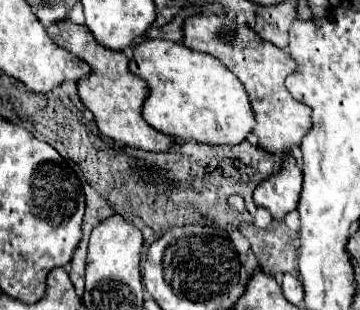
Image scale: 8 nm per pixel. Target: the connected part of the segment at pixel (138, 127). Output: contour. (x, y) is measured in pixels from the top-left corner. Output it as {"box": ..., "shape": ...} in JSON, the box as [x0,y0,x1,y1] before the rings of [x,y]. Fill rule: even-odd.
{"box":[47,19,175,153],"shape":[[[63,19],[61,23],[47,27],[47,33],[59,47],[67,49],[69,53],[83,59],[91,67],[91,75],[81,79],[77,83],[77,89],[79,89],[81,101],[95,115],[95,123],[105,137],[109,137],[125,147],[137,147],[137,149],[155,151],[155,153],[175,147],[173,137],[155,131],[143,119],[141,107],[143,107],[143,101],[149,93],[149,87],[141,77],[137,77],[129,71],[129,59],[125,53],[105,49],[103,45],[99,45],[95,41],[95,37],[91,35],[91,31],[85,25],[75,25],[69,19]]]}

